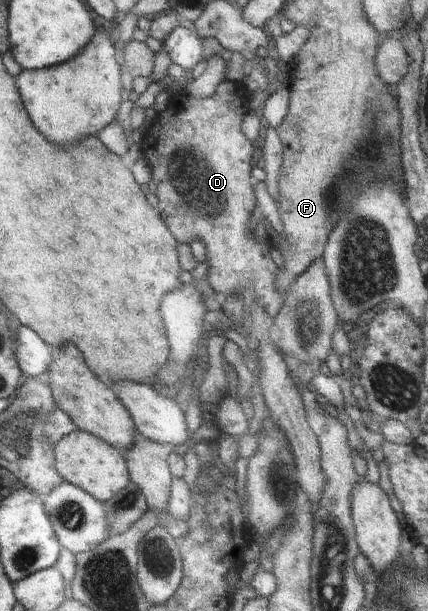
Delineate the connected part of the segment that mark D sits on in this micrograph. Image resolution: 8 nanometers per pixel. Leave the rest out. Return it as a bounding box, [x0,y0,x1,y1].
[140,80,284,317]

